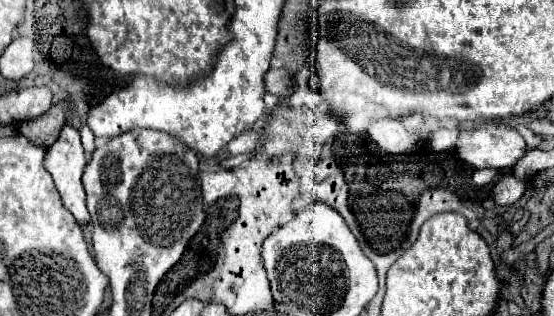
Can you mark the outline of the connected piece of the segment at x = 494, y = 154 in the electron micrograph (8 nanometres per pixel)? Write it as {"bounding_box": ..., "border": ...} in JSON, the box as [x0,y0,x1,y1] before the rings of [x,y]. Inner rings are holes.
{"bounding_box":[457,127,527,169],"border":[[[479,127],[459,135],[457,151],[473,167],[511,169],[525,155],[527,145],[511,127]]]}

